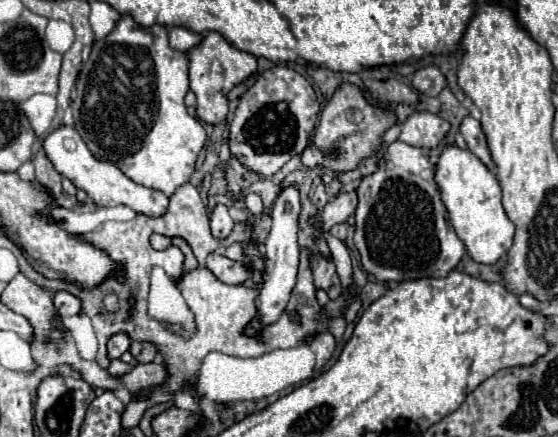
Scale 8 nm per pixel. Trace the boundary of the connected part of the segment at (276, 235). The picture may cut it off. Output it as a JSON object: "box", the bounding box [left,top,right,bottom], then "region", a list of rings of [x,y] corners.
{"box":[248,184,300,334],"region":[[[296,184],[280,186],[280,192],[276,196],[270,216],[272,216],[272,230],[264,242],[266,270],[264,270],[264,284],[260,288],[260,306],[258,306],[256,324],[252,324],[252,328],[248,328],[248,334],[254,334],[262,324],[272,324],[278,320],[278,316],[286,308],[292,288],[296,284],[298,258],[300,258],[300,246],[298,246],[298,238],[296,238],[298,220],[300,220],[300,192],[298,192]]]}

